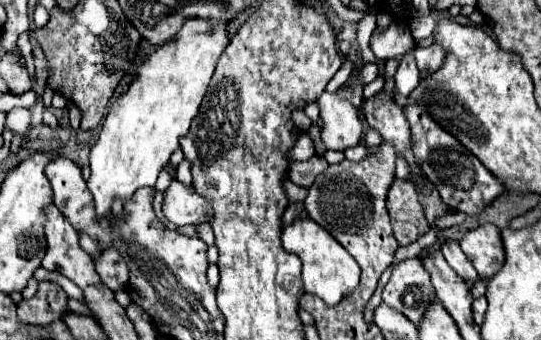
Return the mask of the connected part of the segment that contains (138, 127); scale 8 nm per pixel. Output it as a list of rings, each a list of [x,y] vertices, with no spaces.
[[[189,17],[185,19],[183,27],[175,33],[175,37],[159,45],[137,69],[135,81],[129,85],[129,89],[123,95],[115,99],[115,103],[111,105],[105,117],[99,141],[91,147],[91,157],[89,157],[91,177],[87,179],[87,187],[95,199],[97,215],[101,217],[107,215],[111,211],[111,203],[115,197],[127,201],[137,189],[155,185],[159,171],[167,165],[171,153],[179,149],[179,139],[189,131],[189,125],[197,115],[203,95],[207,93],[217,57],[225,51],[227,45],[229,45],[229,35],[225,23],[213,25],[209,19]]]

